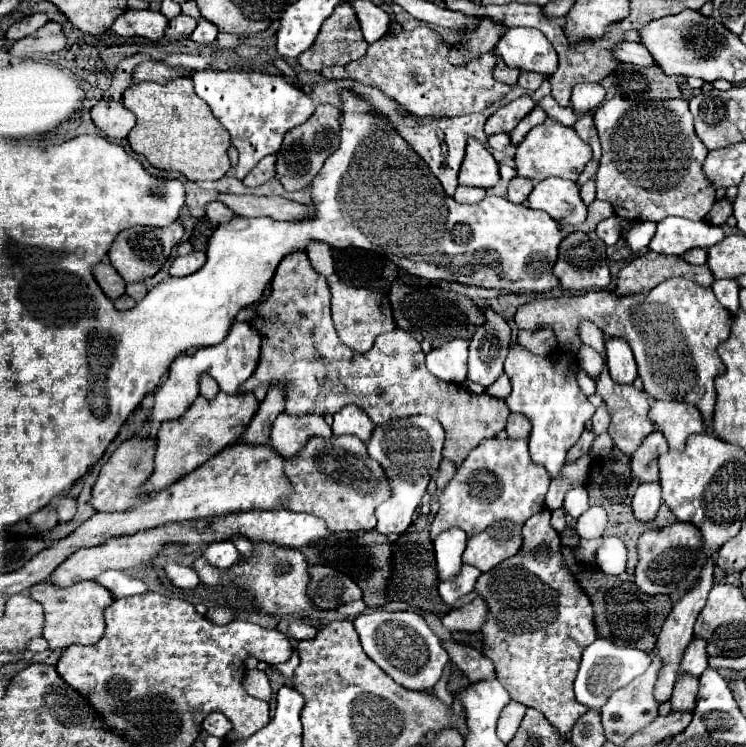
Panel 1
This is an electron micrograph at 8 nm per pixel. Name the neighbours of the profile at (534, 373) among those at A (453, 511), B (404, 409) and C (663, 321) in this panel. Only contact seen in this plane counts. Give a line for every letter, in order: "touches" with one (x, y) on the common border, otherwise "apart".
A: touches (537, 463)
B: touches (507, 406)
C: touches (567, 353)

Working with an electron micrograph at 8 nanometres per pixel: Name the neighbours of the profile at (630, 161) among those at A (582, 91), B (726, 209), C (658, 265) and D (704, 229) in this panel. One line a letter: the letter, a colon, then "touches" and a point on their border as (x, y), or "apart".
A: touches (599, 105)
B: touches (710, 210)
C: apart
D: touches (682, 217)

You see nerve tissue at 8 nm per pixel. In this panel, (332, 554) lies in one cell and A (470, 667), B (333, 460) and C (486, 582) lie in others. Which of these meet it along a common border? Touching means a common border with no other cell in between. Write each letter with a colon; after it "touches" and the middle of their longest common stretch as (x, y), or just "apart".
A: apart
B: touches (351, 531)
C: apart

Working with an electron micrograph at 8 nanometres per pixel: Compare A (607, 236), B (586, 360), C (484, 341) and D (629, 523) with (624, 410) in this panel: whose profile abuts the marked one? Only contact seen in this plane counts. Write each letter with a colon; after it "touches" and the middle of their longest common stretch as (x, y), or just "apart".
A: apart
B: touches (600, 371)
C: apart
D: touches (621, 451)

